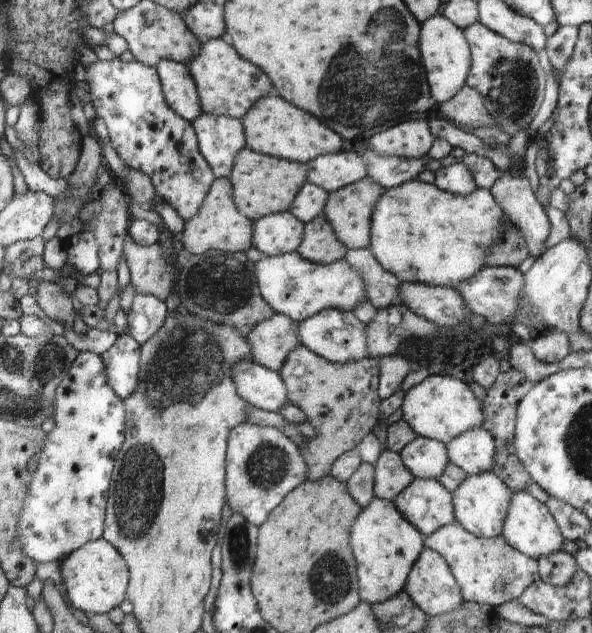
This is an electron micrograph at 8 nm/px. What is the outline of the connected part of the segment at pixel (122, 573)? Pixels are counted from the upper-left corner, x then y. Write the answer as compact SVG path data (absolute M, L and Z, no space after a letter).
M105 537L86 544L84 548L68 556L62 564L63 584L70 602L90 616L112 612L128 598L131 587L131 569L122 553Z

